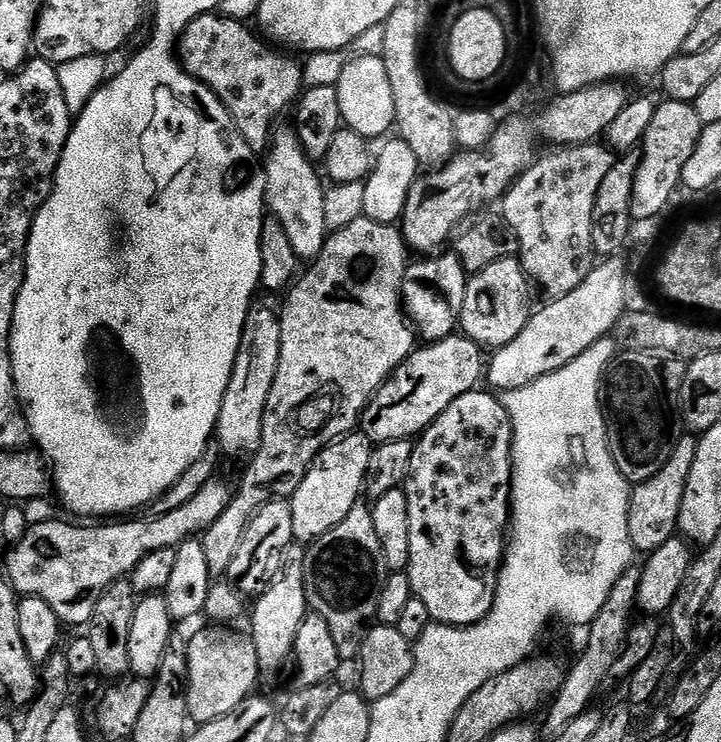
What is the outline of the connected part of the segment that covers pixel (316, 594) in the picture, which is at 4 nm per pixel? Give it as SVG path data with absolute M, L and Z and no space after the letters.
M361 502L357 504L354 510L350 510L350 514L346 514L346 518L342 518L342 522L338 522L338 526L334 526L334 530L326 530L326 534L322 534L322 538L311 541L311 543L307 545L304 554L304 589L306 590L308 607L311 611L317 612L322 618L326 618L326 626L330 626L330 634L334 636L334 642L340 651L341 657L355 657L357 653L359 653L362 633L369 623L367 620L369 619L371 621L373 617L375 617L376 611L378 610L378 598L382 598L382 586L387 582L389 575L386 558L382 554L382 542L378 542L378 534L374 531L372 510L367 503Z

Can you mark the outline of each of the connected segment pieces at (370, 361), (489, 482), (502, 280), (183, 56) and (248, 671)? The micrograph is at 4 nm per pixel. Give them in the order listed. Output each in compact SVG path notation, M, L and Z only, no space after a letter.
M361 218L350 222L350 226L335 229L320 255L311 261L309 268L312 269L287 289L283 297L284 309L281 307L278 312L282 354L278 358L278 374L274 374L274 386L262 418L260 444L251 453L249 460L252 461L240 485L235 485L230 506L222 510L218 522L207 528L200 540L202 550L206 550L206 566L212 577L220 578L227 573L230 562L234 562L234 554L238 554L238 546L242 546L246 526L255 518L256 512L271 500L290 498L294 490L298 490L314 458L318 458L328 444L348 435L360 424L360 415L372 395L417 347L418 337L404 314L400 299L400 287L409 263L410 249L404 243L404 233L399 227Z
M473 390L454 398L450 406L415 441L408 467L408 477L402 485L406 502L410 502L410 558L408 559L408 581L412 595L430 610L430 618L438 624L453 624L456 628L465 628L467 624L476 624L492 609L496 597L496 584L500 580L500 570L504 563L506 541L510 535L510 509L512 507L512 419L504 408L503 399L491 391Z
M515 255L498 258L498 262L490 262L490 266L486 266L486 270L480 270L469 275L466 298L462 298L459 331L466 338L473 340L481 350L495 350L514 342L514 338L518 338L518 334L522 334L522 330L534 315L532 292L534 293L534 285L528 279L528 273L525 272Z
M223 14L200 16L190 21L181 35L178 59L186 72L202 81L220 99L248 145L257 154L264 154L277 127L276 119L288 107L289 111L301 95L304 69L299 59L291 60L288 56L271 52L276 50L248 27L247 23Z
M208 626L196 633L187 641L187 662L188 662L188 692L187 708L189 719L197 725L208 724L220 717L233 712L248 695L253 693L257 678L260 678L260 663L257 658L257 651L251 637L247 634L238 634L228 630L226 626Z

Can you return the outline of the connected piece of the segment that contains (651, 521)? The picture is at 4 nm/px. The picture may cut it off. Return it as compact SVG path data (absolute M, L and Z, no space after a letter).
M684 434L672 446L670 458L654 474L654 478L643 480L631 489L628 497L628 533L633 549L637 553L647 554L658 550L662 542L666 542L678 532L678 514L682 506L682 494L686 494L686 478L690 474L690 466L694 466L697 437Z

